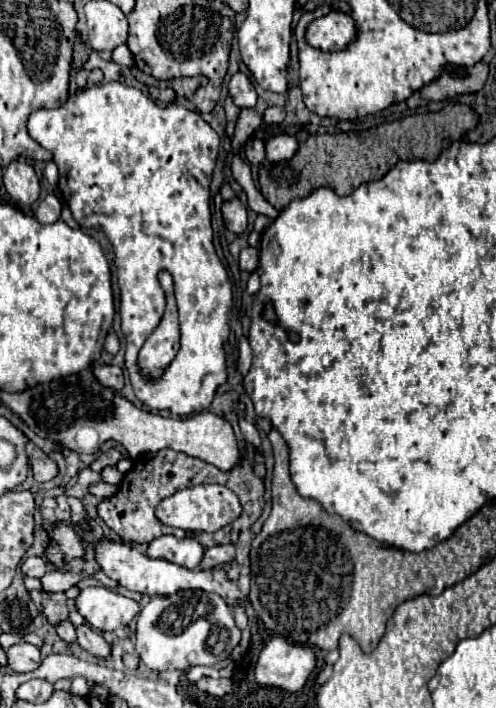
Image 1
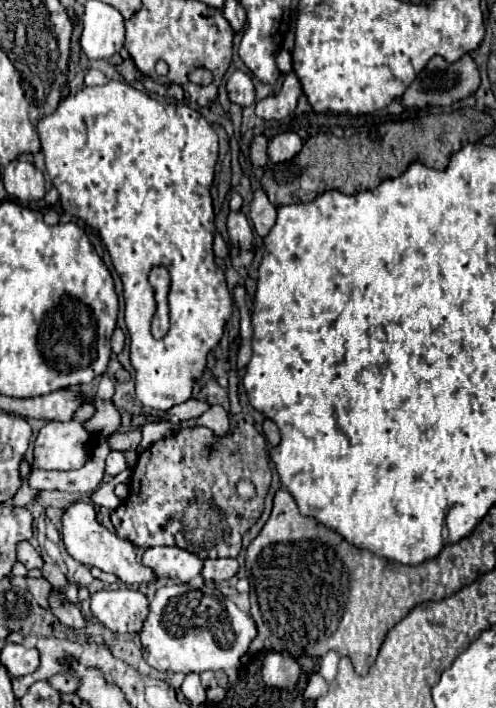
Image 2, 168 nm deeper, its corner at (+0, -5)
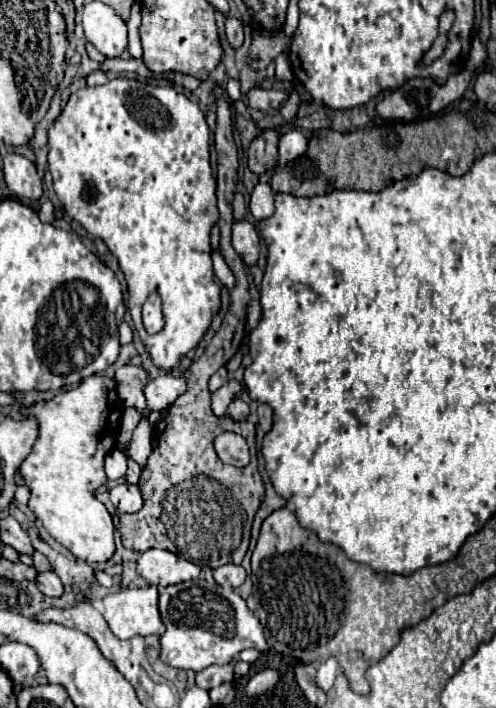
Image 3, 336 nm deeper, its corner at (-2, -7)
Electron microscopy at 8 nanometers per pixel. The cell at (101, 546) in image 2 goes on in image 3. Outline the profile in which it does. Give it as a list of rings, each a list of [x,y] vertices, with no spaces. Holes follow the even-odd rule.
[[[93,375],[81,381],[77,389],[59,393],[47,403],[31,405],[27,411],[39,421],[37,443],[19,467],[25,485],[31,489],[29,509],[75,557],[87,563],[109,561],[115,553],[115,527],[109,511],[93,497],[93,491],[107,481],[103,461],[105,455],[117,447],[113,433],[119,433],[123,405],[117,397],[115,381]]]

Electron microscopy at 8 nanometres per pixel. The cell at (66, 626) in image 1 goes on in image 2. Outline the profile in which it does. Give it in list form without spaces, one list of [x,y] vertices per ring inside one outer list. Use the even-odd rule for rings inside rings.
[[[45,563],[45,565],[41,567],[41,573],[43,573],[43,577],[45,577],[53,587],[57,587],[59,591],[65,591],[67,577],[65,577],[65,573],[63,573],[55,563]]]

